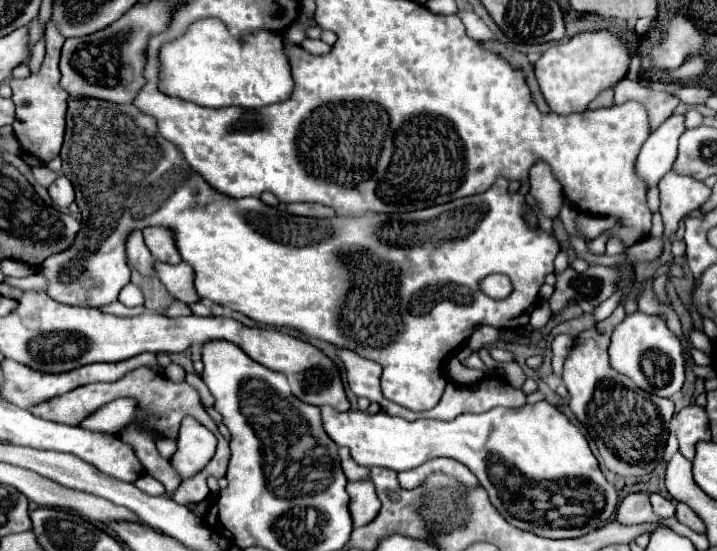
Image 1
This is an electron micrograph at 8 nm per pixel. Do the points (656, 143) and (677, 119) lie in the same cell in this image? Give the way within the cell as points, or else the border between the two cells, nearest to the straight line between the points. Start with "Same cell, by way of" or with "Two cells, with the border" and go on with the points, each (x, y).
Same cell, by way of (667, 130)

